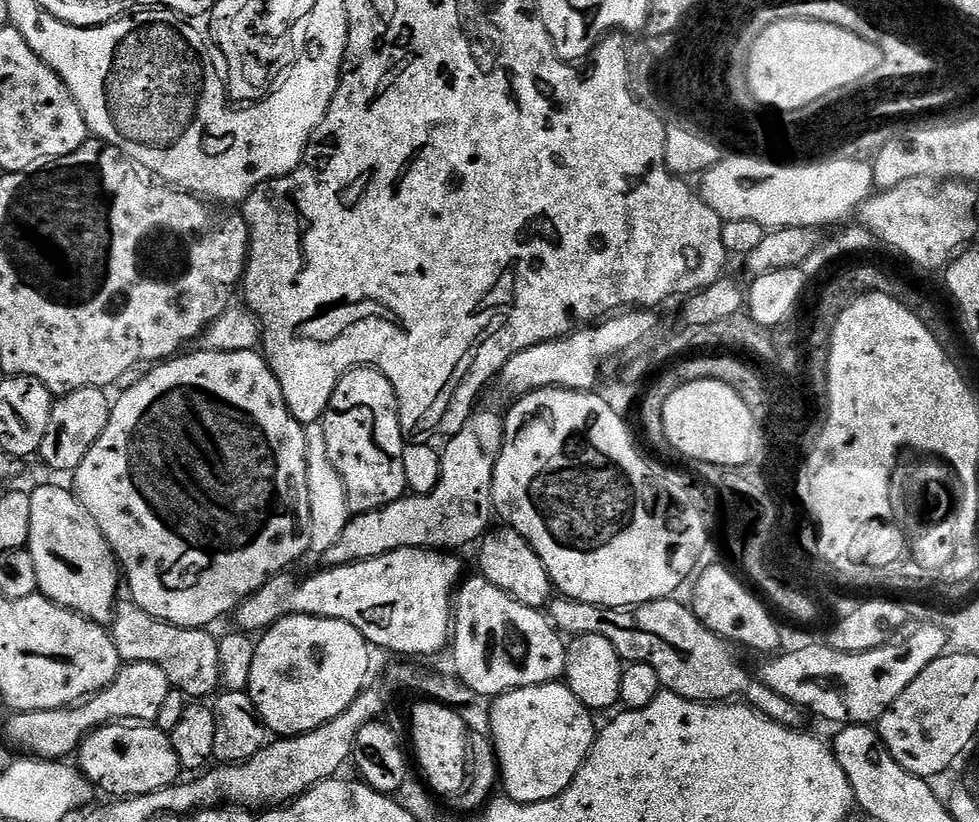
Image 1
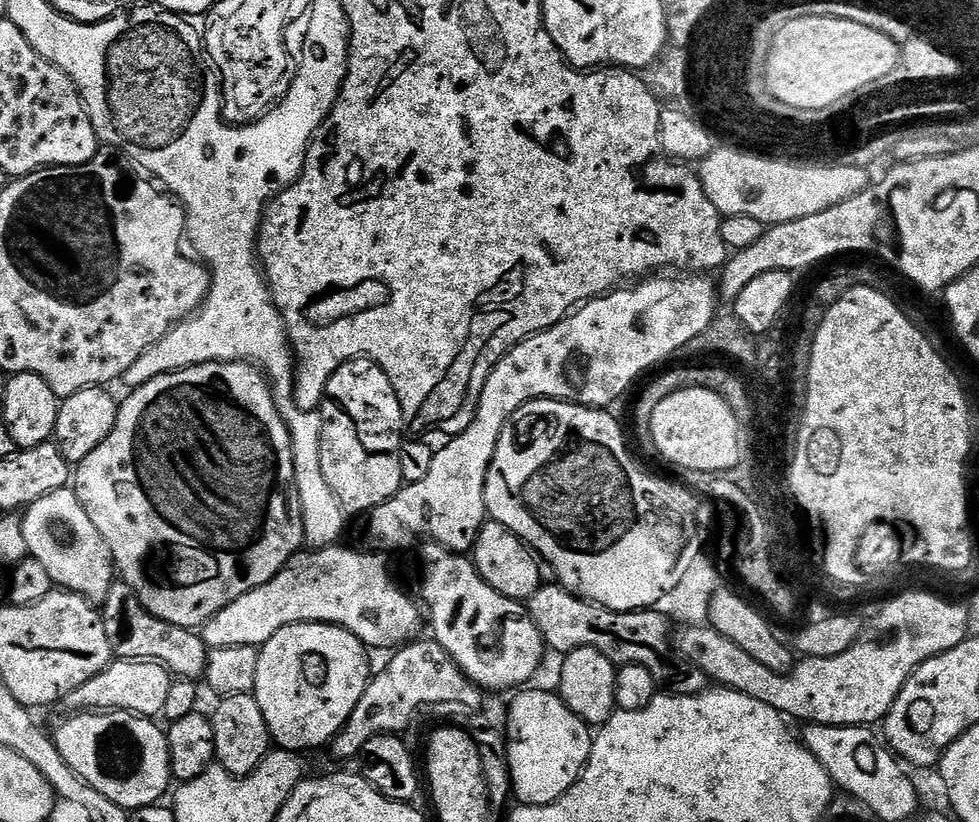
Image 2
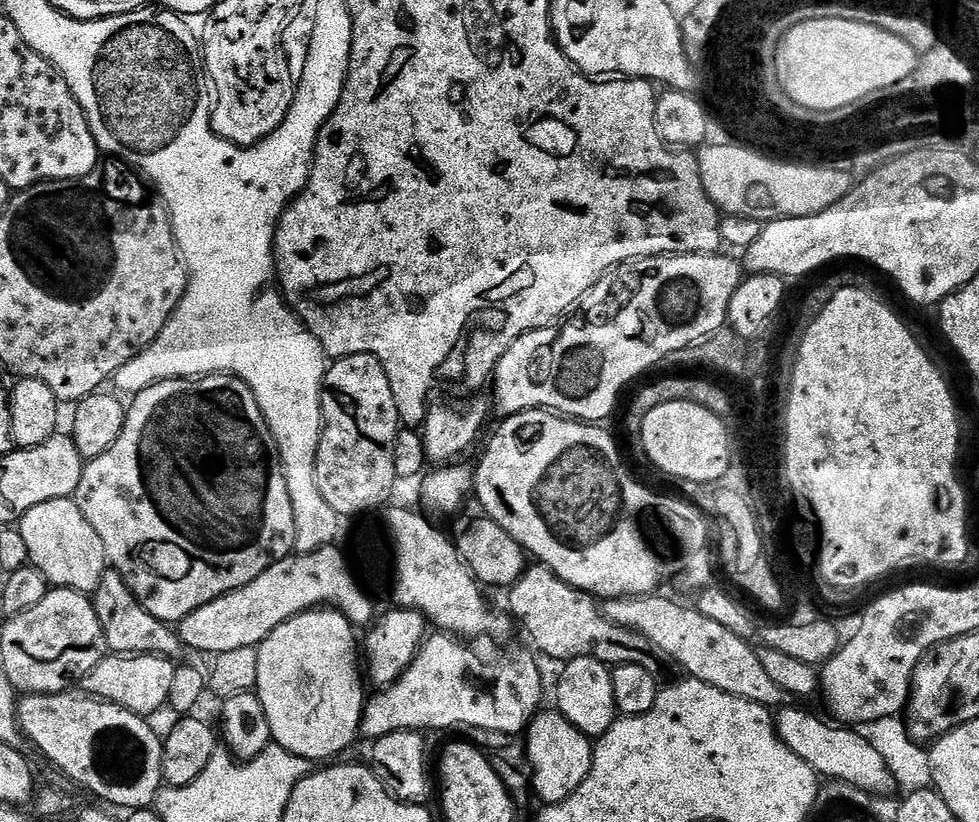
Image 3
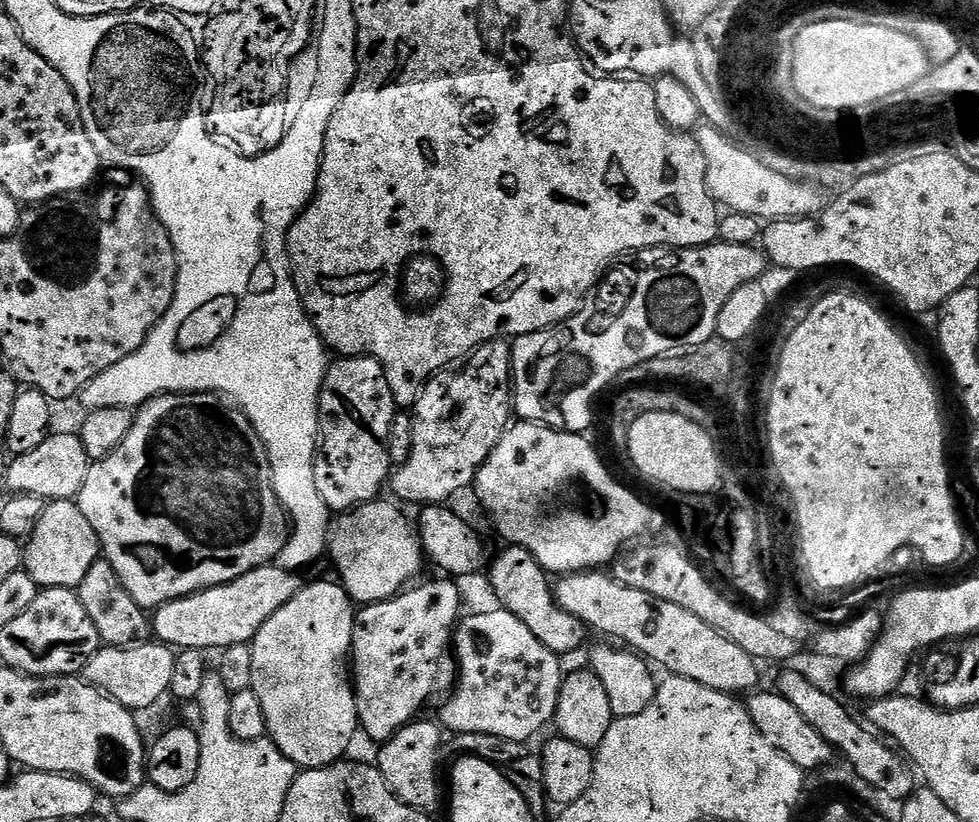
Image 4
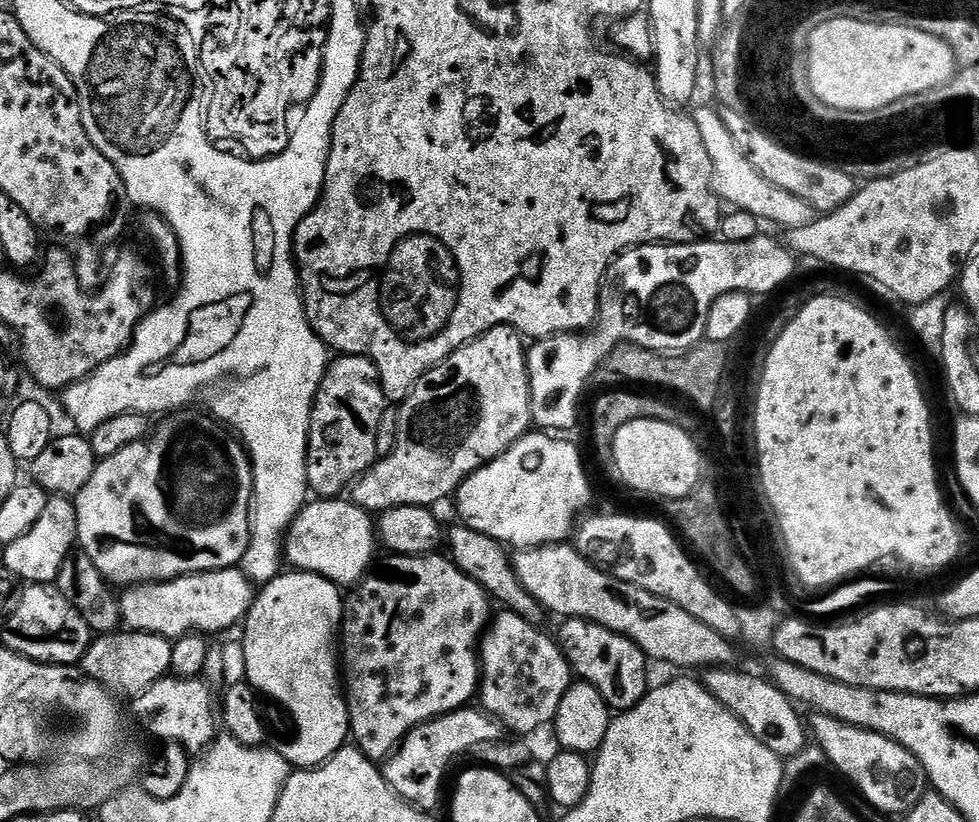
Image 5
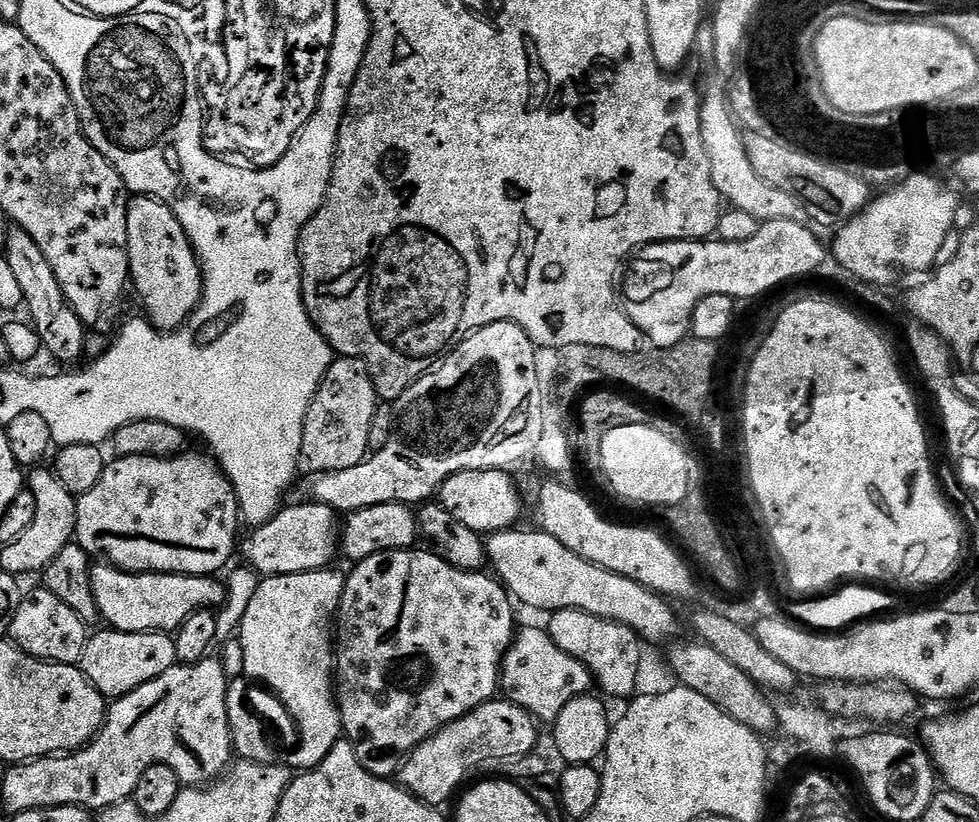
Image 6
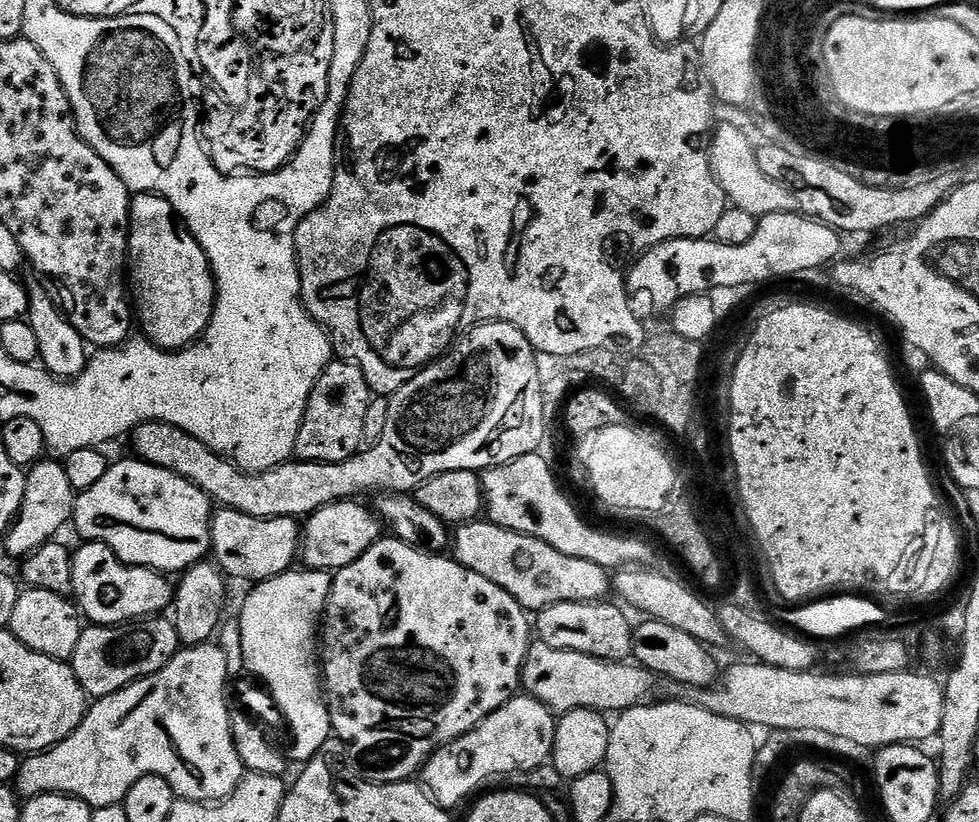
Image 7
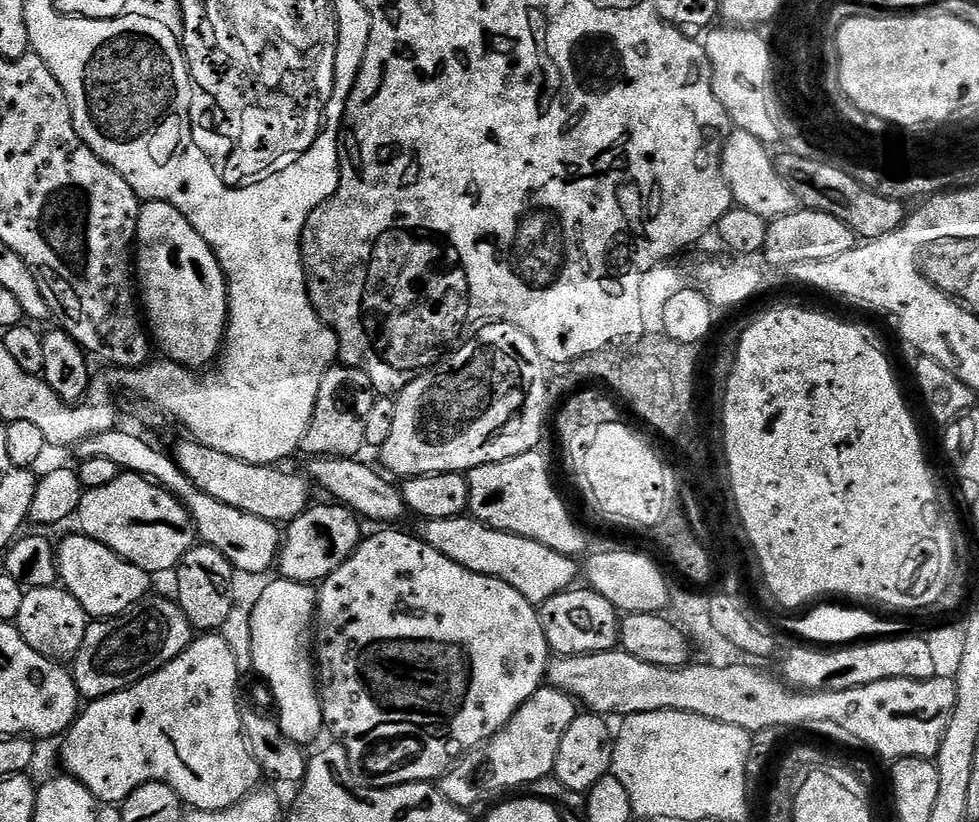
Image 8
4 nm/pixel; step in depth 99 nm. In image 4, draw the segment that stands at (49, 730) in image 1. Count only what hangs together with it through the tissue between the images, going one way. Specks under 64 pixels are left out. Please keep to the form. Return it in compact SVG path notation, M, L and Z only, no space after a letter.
M137 642L127 648L101 646L86 662L83 679L93 688L116 700L129 710L152 708L169 695L170 678L174 675L176 652L167 644Z

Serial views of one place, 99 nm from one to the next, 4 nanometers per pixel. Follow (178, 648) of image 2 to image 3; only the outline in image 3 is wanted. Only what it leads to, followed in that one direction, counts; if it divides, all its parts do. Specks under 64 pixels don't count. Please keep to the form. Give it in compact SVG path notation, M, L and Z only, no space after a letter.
M109 570L104 573L102 582L98 582L95 592L90 596L98 622L102 626L104 646L109 653L117 656L167 656L176 658L182 652L179 631L171 624L154 618L138 602L136 595L128 589L127 582L120 573Z

